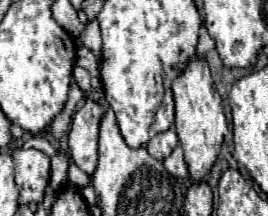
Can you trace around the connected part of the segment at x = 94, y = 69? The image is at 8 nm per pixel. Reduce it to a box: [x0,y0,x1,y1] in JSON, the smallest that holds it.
[76,48,102,90]

